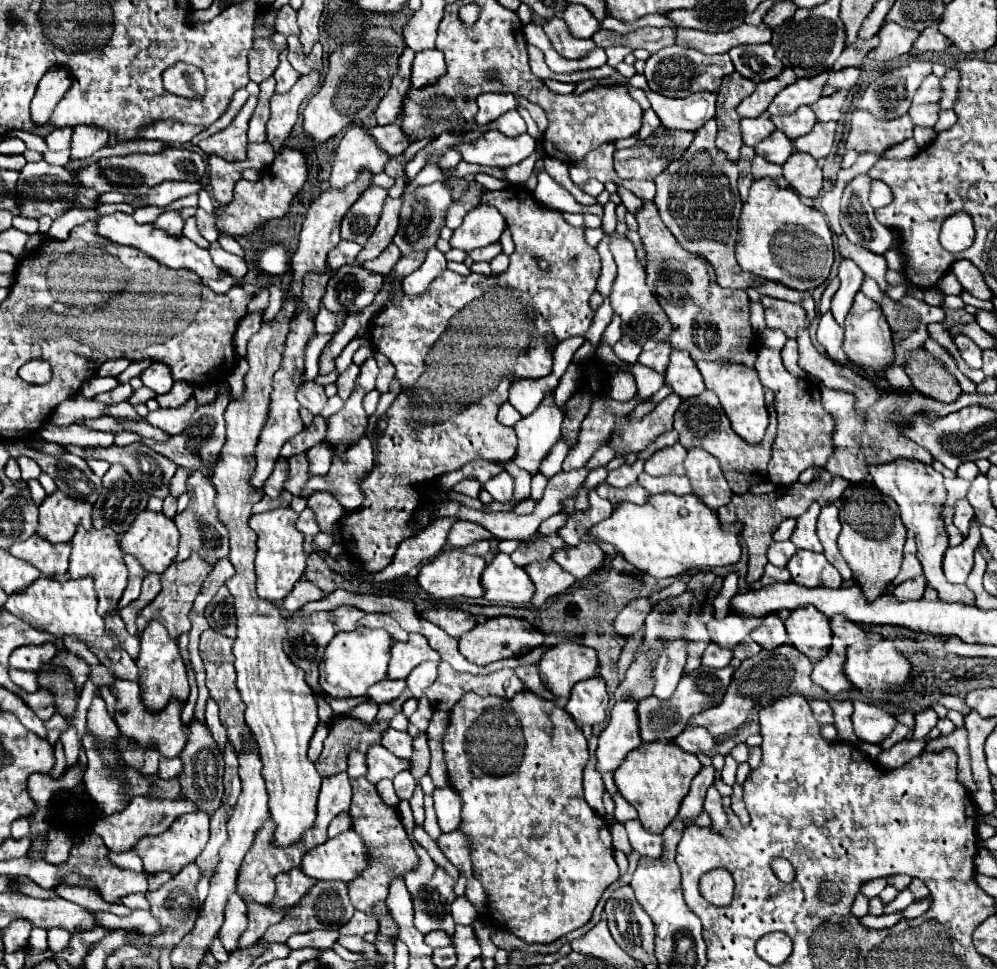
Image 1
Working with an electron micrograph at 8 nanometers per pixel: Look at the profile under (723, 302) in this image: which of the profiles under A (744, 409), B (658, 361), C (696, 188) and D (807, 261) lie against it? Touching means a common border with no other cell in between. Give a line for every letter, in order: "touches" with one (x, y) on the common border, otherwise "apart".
A: touches (726, 362)
B: touches (670, 344)
C: touches (693, 252)
D: apart

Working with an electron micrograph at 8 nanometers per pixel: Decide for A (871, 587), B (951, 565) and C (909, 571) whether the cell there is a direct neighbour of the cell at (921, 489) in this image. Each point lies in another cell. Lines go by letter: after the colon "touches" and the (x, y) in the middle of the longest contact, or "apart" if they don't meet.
A: touches (894, 500)
B: touches (944, 573)
C: touches (915, 551)

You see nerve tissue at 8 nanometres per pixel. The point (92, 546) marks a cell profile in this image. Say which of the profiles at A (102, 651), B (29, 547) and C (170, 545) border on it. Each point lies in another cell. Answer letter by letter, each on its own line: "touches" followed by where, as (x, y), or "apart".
A: touches (94, 590)
B: touches (69, 555)
C: touches (120, 545)

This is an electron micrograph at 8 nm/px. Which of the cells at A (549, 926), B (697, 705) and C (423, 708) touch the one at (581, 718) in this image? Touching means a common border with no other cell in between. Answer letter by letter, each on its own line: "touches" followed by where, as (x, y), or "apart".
A: touches (572, 718)
B: apart
C: apart

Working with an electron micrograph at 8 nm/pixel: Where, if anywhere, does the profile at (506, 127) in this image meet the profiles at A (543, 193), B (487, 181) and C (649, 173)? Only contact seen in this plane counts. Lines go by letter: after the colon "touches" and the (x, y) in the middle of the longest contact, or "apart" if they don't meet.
A: apart
B: apart
C: apart

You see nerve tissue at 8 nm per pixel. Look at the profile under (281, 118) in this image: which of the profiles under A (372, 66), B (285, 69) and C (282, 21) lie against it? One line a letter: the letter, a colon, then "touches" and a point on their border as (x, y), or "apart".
A: touches (314, 91)
B: touches (290, 87)
C: apart

